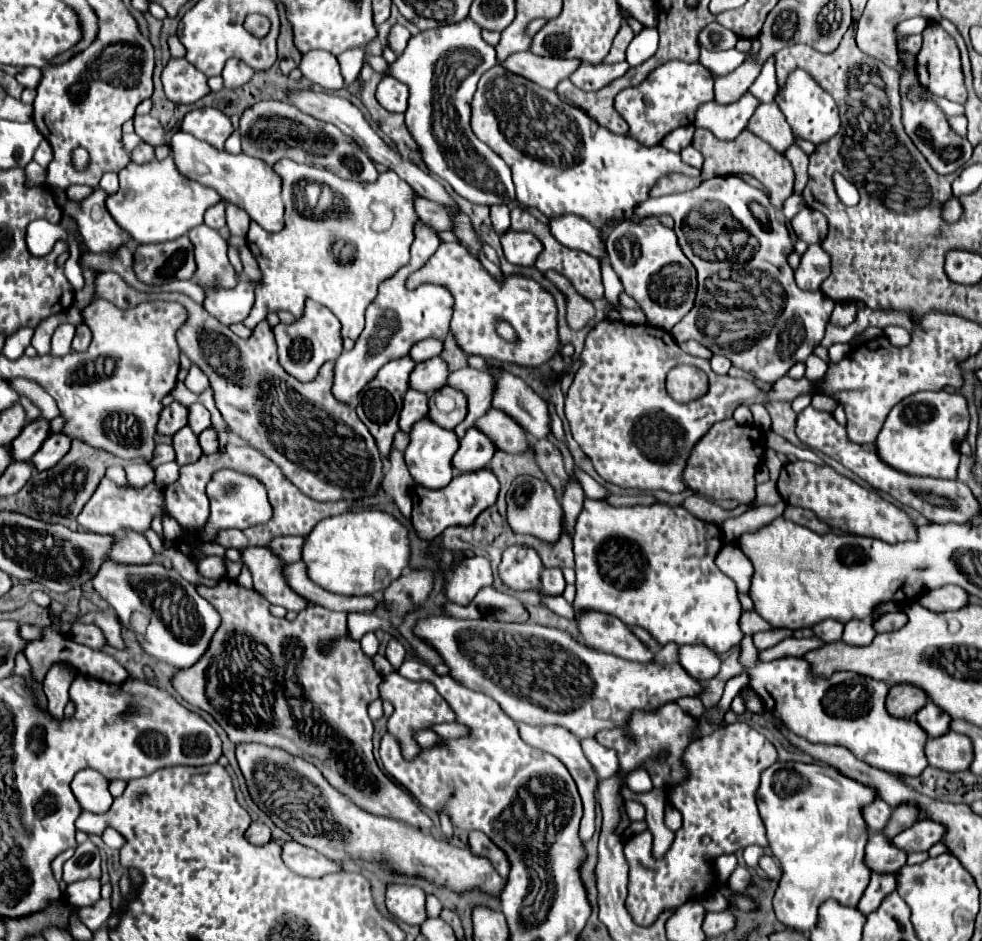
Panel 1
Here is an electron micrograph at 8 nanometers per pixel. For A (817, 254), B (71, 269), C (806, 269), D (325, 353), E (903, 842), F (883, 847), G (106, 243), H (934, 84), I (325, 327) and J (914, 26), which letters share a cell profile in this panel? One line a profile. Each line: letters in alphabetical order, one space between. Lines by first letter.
A C
B
D I
E
F
G
H
J

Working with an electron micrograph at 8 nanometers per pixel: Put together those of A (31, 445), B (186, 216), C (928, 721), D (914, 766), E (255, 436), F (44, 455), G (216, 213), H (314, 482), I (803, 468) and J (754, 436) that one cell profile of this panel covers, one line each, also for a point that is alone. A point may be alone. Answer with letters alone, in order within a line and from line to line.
A
B
C
D
E H
F
G
I
J

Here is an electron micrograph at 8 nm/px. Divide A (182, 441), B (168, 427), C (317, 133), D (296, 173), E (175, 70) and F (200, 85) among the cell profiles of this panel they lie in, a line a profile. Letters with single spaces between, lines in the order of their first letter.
A
B
C
D
E F

